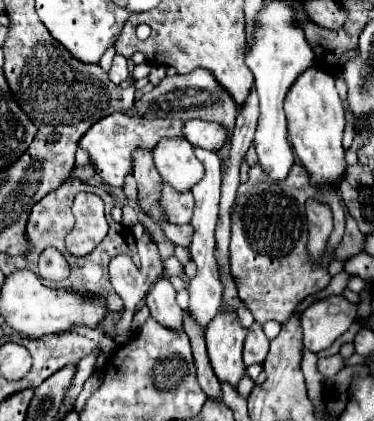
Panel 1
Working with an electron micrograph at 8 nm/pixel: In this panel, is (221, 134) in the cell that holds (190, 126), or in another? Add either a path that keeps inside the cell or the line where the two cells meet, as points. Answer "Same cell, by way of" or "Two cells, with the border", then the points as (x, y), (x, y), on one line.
Same cell, by way of (206, 133)

